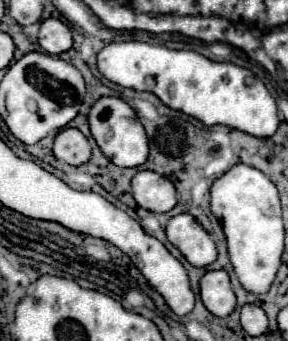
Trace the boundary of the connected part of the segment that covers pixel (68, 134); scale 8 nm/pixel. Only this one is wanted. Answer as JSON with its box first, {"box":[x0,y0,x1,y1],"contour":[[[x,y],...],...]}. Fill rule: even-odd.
{"box":[53,129,91,165],"contour":[[[63,129],[55,137],[53,155],[67,165],[83,165],[91,157],[91,145],[79,129]]]}

